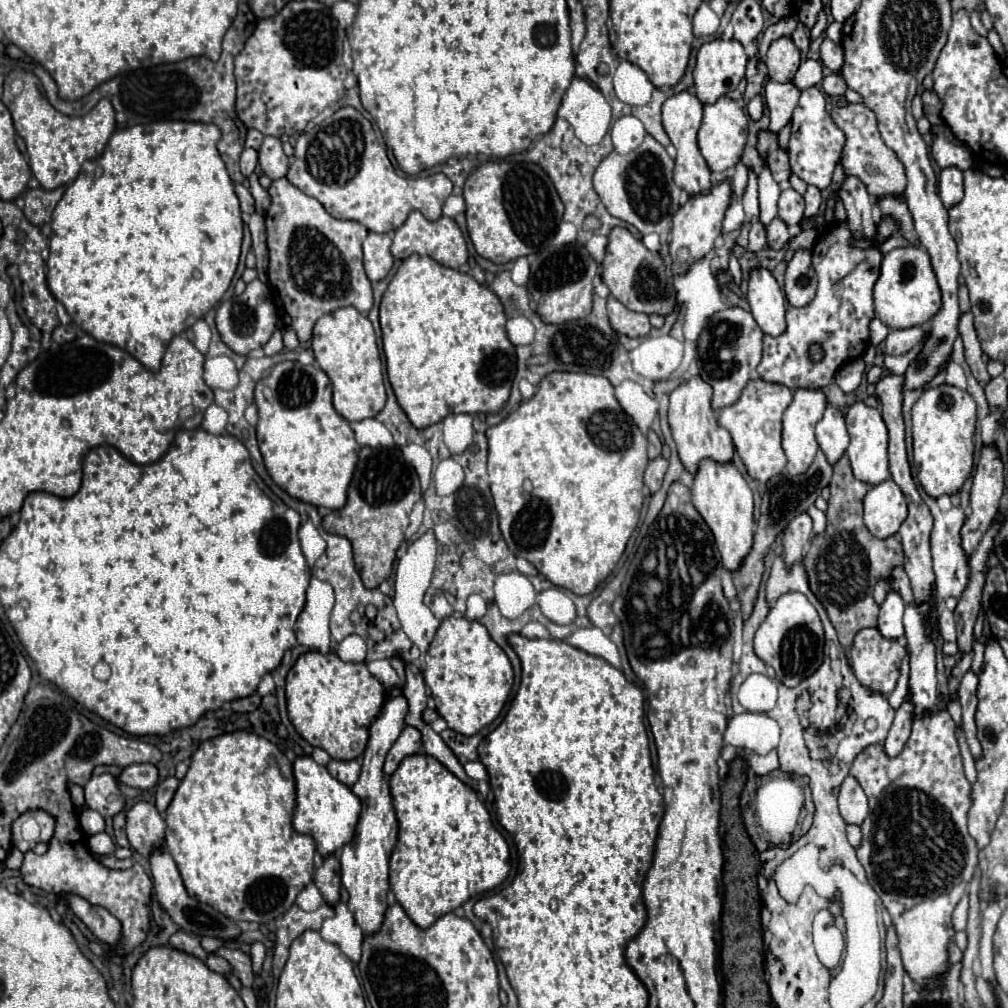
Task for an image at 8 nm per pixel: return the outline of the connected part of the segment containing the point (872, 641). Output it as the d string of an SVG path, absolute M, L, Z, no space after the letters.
M877 628L861 630L851 648L853 672L861 684L881 694L891 694L897 684L899 664L905 652L903 644L887 642Z

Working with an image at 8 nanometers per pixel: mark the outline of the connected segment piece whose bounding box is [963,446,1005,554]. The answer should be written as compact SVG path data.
M983 446L975 474L973 474L971 516L967 518L967 522L963 526L963 550L967 550L967 554L971 554L975 550L981 536L989 530L989 526L991 526L997 510L999 510L999 500L1003 496L1003 490L1005 490L1005 468L1003 468L999 450L997 450L997 446Z

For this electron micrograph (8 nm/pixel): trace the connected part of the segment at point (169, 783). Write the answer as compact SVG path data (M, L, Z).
M167 778L167 780L163 780L163 782L157 786L155 798L157 798L157 810L159 810L159 814L165 814L169 802L171 802L173 796L175 796L177 786L179 786L179 780L177 780L177 778Z

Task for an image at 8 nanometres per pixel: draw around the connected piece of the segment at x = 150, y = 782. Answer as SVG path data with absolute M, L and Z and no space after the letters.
M131 764L131 766L127 766L127 768L121 770L121 774L119 774L117 780L121 784L133 786L133 788L149 790L157 782L157 768L153 764Z

